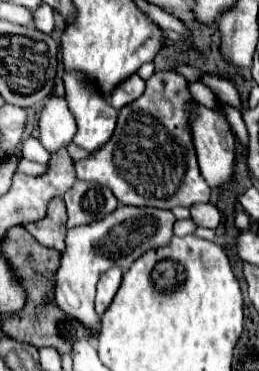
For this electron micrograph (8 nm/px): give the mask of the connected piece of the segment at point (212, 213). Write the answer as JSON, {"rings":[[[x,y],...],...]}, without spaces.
{"rings":[[[204,203],[204,205],[194,205],[190,207],[192,219],[196,225],[200,227],[208,227],[208,229],[216,229],[220,223],[220,211],[216,209],[216,205],[212,203]]]}

